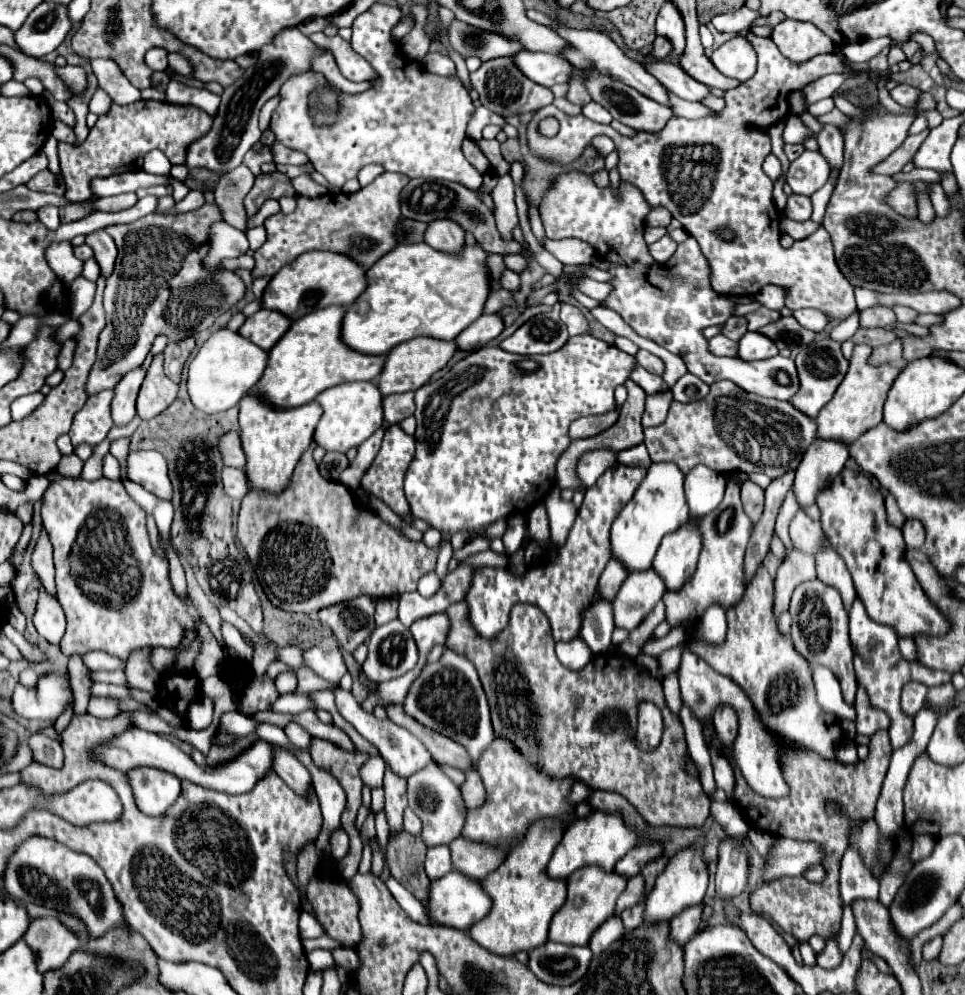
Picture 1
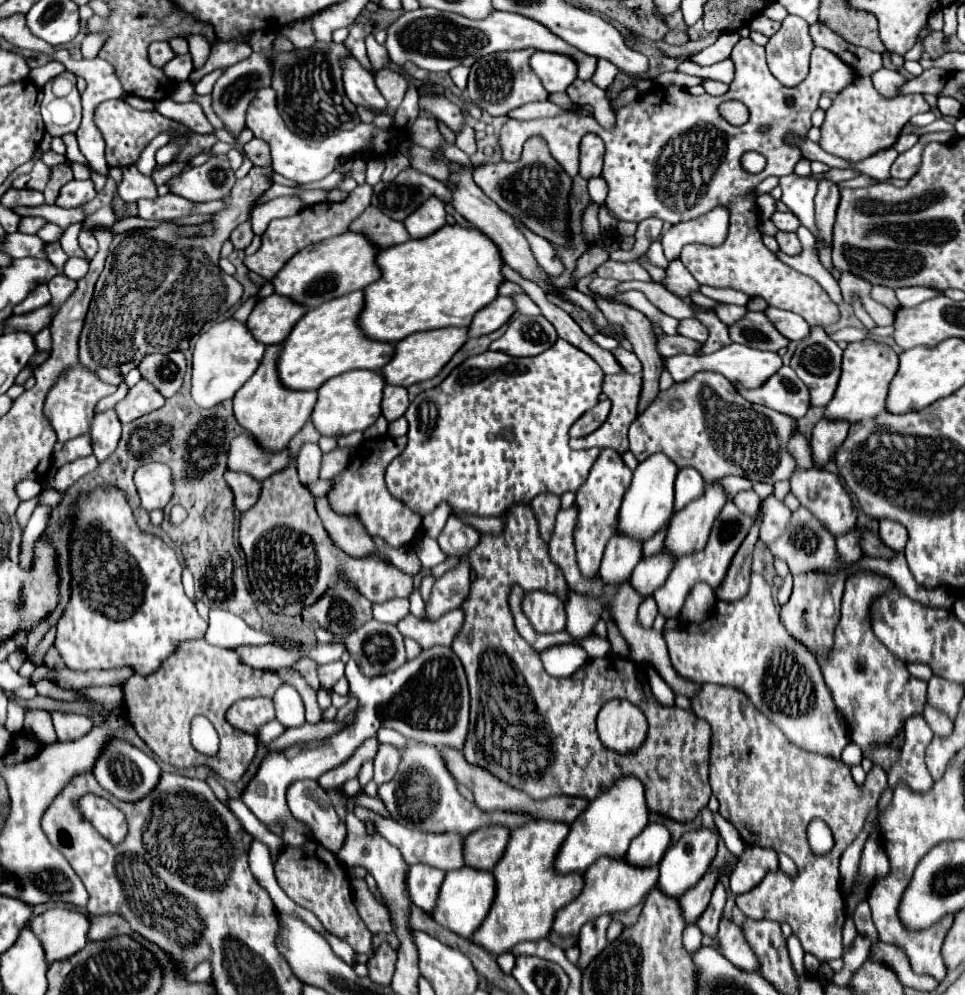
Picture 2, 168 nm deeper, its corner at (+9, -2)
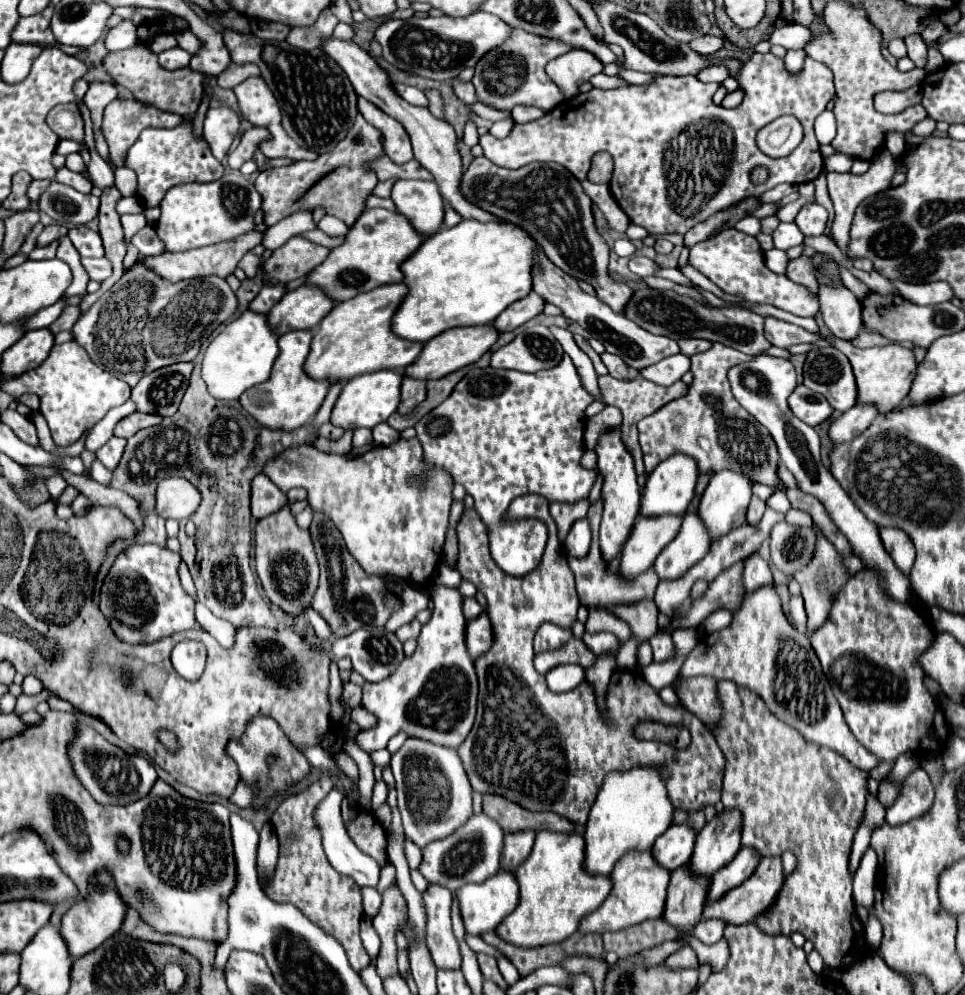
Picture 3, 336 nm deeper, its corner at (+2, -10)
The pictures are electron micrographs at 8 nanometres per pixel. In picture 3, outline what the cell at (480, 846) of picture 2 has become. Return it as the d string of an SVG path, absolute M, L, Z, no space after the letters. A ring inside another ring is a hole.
M534 830L506 834L504 852L502 852L502 868L508 872L514 872L516 866L520 866L528 858L528 854L534 846L534 838L536 838Z

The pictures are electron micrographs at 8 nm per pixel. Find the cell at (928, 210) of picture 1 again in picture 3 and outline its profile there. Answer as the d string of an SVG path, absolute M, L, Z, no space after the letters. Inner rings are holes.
M896 130L888 132L888 136L886 136L886 148L890 150L890 154L892 154L894 158L896 158L900 152L904 152L904 150L906 150L904 134L902 134L902 132L896 132Z

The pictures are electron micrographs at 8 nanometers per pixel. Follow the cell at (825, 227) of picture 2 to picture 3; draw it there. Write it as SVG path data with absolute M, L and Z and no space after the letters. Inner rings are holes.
M828 262L826 266L826 272L834 280L834 286L820 286L820 312L830 332L836 338L850 342L860 332L860 306L856 304L856 296L842 284L838 264Z

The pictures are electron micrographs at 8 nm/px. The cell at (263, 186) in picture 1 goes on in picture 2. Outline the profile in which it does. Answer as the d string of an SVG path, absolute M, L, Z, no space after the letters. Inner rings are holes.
M249 218L249 222L243 222L241 226L237 226L229 238L231 238L231 242L233 242L233 246L235 246L237 250L243 250L243 248L247 248L247 246L251 244L251 240L253 240L251 218Z

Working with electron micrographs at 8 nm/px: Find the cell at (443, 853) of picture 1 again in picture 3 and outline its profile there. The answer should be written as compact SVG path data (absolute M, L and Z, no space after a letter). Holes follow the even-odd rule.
M430 884L424 892L424 906L426 906L426 944L430 948L432 960L440 970L458 970L460 968L460 948L458 940L452 934L450 924L450 906L452 906L452 892L444 886Z

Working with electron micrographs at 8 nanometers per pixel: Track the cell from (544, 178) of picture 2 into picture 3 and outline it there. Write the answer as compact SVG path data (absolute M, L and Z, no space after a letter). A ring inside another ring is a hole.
M480 156L480 158L474 158L470 168L462 174L460 192L474 206L480 206L482 210L486 210L486 212L490 212L498 218L504 218L508 222L514 222L514 224L522 226L544 248L544 254L560 270L564 270L572 278L580 278L584 282L588 282L596 290L596 296L604 304L608 304L614 312L620 314L624 310L624 306L628 304L628 300L632 296L632 290L624 282L618 282L610 276L610 272L608 272L610 248L596 230L594 216L592 216L592 200L586 196L580 182L564 166L554 164L554 162L532 162L532 164L526 164L526 166L518 168L518 170L508 170L508 168L494 166L488 158Z

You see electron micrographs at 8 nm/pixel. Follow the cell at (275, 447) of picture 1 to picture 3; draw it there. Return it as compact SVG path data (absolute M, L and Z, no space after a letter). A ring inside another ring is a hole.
M292 330L284 336L280 336L280 342L278 342L280 344L280 356L274 362L272 376L262 384L252 386L250 390L246 390L240 396L240 404L244 406L244 410L248 414L252 414L262 426L268 426L274 430L276 428L294 430L294 428L310 422L310 418L322 406L330 384L328 384L328 380L314 380L304 370L310 342L312 342L310 330Z

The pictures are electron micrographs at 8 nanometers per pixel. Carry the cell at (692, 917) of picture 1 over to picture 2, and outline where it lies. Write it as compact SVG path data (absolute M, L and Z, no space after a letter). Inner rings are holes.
M707 872L701 882L691 888L689 892L685 892L681 898L679 898L679 906L681 906L681 916L685 918L685 922L697 922L697 918L705 912L705 908L709 906L709 898L711 898L711 892L715 888L715 882L717 882L719 874L717 872Z

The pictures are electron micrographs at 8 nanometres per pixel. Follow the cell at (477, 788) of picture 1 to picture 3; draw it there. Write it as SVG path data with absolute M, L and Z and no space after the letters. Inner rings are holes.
M542 830L536 834L534 848L524 864L514 872L520 884L520 904L496 928L496 934L514 946L536 948L558 944L570 938L580 920L600 908L612 890L610 876L588 874L584 866L584 838L578 832L558 834Z

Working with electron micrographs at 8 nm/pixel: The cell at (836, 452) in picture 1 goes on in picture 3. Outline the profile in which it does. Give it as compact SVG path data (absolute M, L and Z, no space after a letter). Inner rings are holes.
M858 404L852 410L844 412L840 418L836 418L830 426L830 438L834 444L848 442L856 434L862 434L878 416L878 406L874 404Z

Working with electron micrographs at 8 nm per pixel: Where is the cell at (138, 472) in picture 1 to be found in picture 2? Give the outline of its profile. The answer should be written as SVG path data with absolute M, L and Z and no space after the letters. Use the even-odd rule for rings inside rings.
M147 462L141 464L133 474L137 494L141 498L141 506L151 512L157 508L165 508L173 494L171 472L167 464L161 462Z

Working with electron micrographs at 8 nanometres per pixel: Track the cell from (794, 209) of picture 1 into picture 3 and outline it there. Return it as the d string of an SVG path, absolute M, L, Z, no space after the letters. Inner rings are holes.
M780 224L774 232L774 248L778 250L788 250L802 242L804 242L804 234L800 234L800 228L796 224Z

